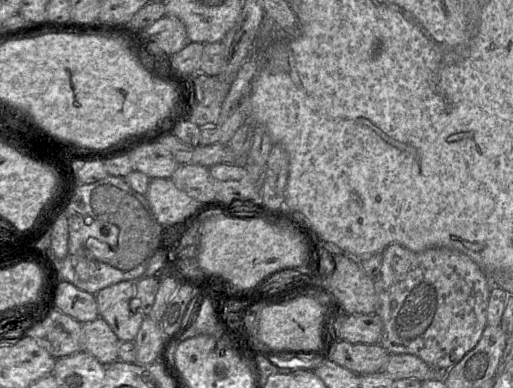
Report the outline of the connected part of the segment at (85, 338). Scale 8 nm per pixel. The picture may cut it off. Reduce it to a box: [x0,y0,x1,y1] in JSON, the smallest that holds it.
[82,316,121,366]

